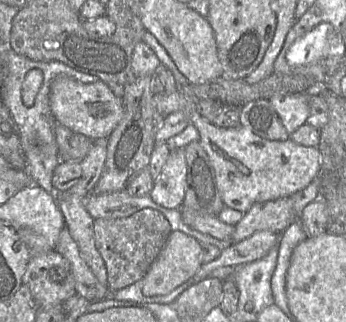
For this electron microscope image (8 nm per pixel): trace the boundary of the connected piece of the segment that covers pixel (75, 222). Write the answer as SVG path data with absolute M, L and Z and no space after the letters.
M53 189L52 195L57 201L71 236L78 245L80 254L98 282L108 287L107 270L102 256L95 245L94 218L84 205L84 200L77 196L62 196Z

